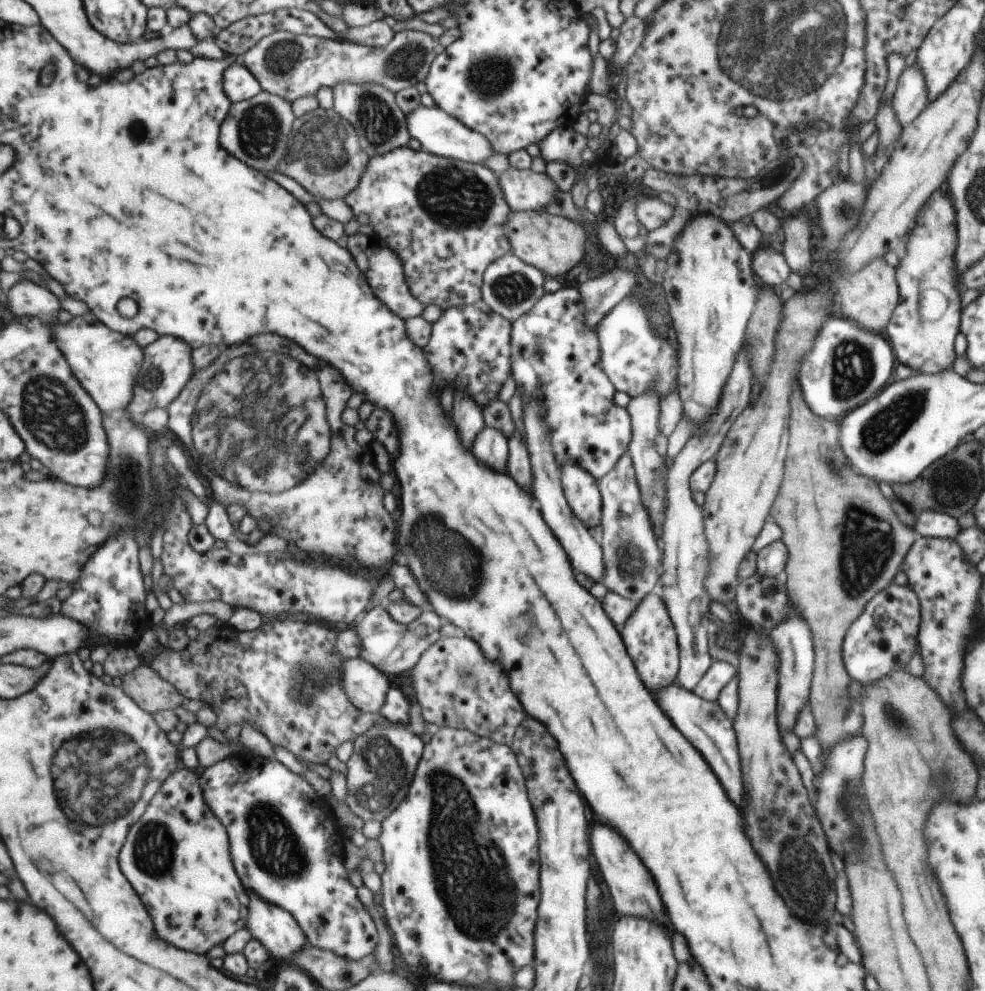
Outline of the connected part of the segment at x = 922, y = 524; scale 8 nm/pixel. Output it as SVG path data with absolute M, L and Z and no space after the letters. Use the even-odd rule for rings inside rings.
M923 510L917 515L916 526L918 534L922 537L938 537L941 539L955 540L962 532L958 520L948 514Z

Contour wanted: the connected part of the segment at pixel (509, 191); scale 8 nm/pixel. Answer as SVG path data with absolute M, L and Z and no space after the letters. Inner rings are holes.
M509 167L500 174L502 190L506 202L514 212L545 209L558 194L558 186L546 172L538 173L532 169Z

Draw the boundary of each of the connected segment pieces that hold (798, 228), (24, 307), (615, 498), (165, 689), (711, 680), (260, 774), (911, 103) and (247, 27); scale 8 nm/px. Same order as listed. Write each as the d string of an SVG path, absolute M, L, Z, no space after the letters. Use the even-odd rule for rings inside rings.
M803 212L785 216L785 234L779 242L779 249L791 272L802 278L812 270L812 252L810 251L810 220Z
M22 278L7 295L16 318L58 315L60 310L66 308L54 292L33 279Z
M628 452L621 456L621 460L610 470L608 476L599 481L604 499L602 534L598 537L605 560L605 577L601 583L608 591L638 603L646 594L657 590L656 583L661 575L663 558L660 537L649 518L646 506L642 504L633 460Z
M146 664L128 674L120 683L131 698L154 716L161 711L177 711L186 697L154 666Z
M714 660L702 680L694 687L693 693L708 702L717 701L722 688L737 674L738 669L730 663Z
M235 754L232 757L227 757L212 767L200 770L200 774L201 784L205 790L206 803L209 804L211 810L229 831L234 863L242 882L244 882L244 886L246 886L246 890L258 892L258 896L262 896L266 902L276 904L276 906L292 912L309 936L310 945L321 949L333 950L336 954L340 954L340 956L350 960L360 960L360 958L366 958L368 954L372 954L374 948L376 948L376 944L378 944L378 929L376 928L376 924L374 924L374 920L370 918L370 914L366 912L366 908L362 906L362 902L358 900L356 888L348 882L348 870L346 870L346 864L342 860L346 836L344 832L340 832L339 822L335 818L334 812L331 811L330 806L327 805L327 798L320 796L314 789L312 781L308 780L304 774L300 775L292 772L286 764L282 764L282 762L278 762L276 759L257 758L249 754Z
M916 62L908 65L902 72L891 104L902 126L917 121L929 106L926 74Z
M280 9L268 14L254 15L235 22L230 28L223 29L216 37L218 44L229 54L242 58L264 38L278 31L288 31L297 35L318 36L328 40L340 40L340 36L332 30L318 14L304 9Z

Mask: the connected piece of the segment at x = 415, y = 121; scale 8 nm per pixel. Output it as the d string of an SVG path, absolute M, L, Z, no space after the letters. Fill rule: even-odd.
M422 104L406 115L406 126L412 138L420 142L422 149L430 154L440 155L449 159L458 159L469 163L484 164L485 160L494 154L494 148L486 136L464 126L453 116L446 114L437 105L427 108Z

